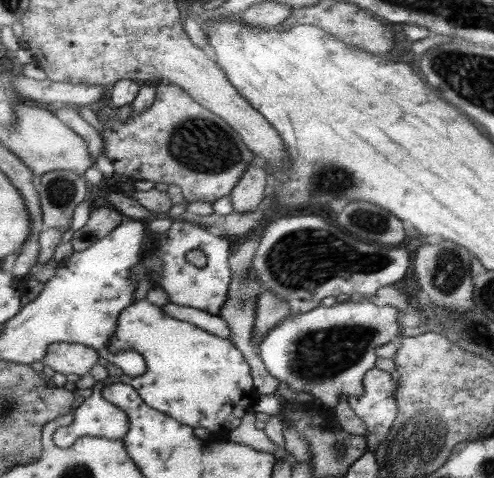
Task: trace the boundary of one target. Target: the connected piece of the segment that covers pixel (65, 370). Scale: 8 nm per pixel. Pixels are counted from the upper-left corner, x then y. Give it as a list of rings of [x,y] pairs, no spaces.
[[[54,342],[47,346],[44,356],[45,366],[60,374],[85,375],[98,363],[100,356],[96,350],[86,345],[68,342]]]

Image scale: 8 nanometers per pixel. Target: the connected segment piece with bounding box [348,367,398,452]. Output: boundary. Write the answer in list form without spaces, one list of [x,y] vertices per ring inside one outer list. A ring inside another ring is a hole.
[[[372,368],[362,379],[362,395],[348,397],[350,408],[366,424],[367,448],[374,452],[389,435],[396,418],[396,388],[398,384],[389,372]]]

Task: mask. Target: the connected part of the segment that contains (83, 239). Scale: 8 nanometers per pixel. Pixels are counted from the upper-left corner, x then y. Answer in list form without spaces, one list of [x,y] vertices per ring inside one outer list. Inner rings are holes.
[[[98,207],[91,210],[87,223],[79,230],[70,232],[67,239],[78,252],[96,244],[125,220],[124,214],[116,208]]]

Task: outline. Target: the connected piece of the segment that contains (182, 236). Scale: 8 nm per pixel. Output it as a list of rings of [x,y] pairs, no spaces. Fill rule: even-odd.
[[[173,219],[170,229],[165,233],[155,233],[148,257],[157,256],[162,262],[161,275],[151,276],[155,285],[168,293],[171,302],[180,306],[191,306],[208,314],[218,315],[228,298],[229,284],[232,279],[229,258],[230,243],[224,236],[215,235],[199,224]],[[202,250],[207,256],[204,267],[198,268],[186,260],[186,252]]]

